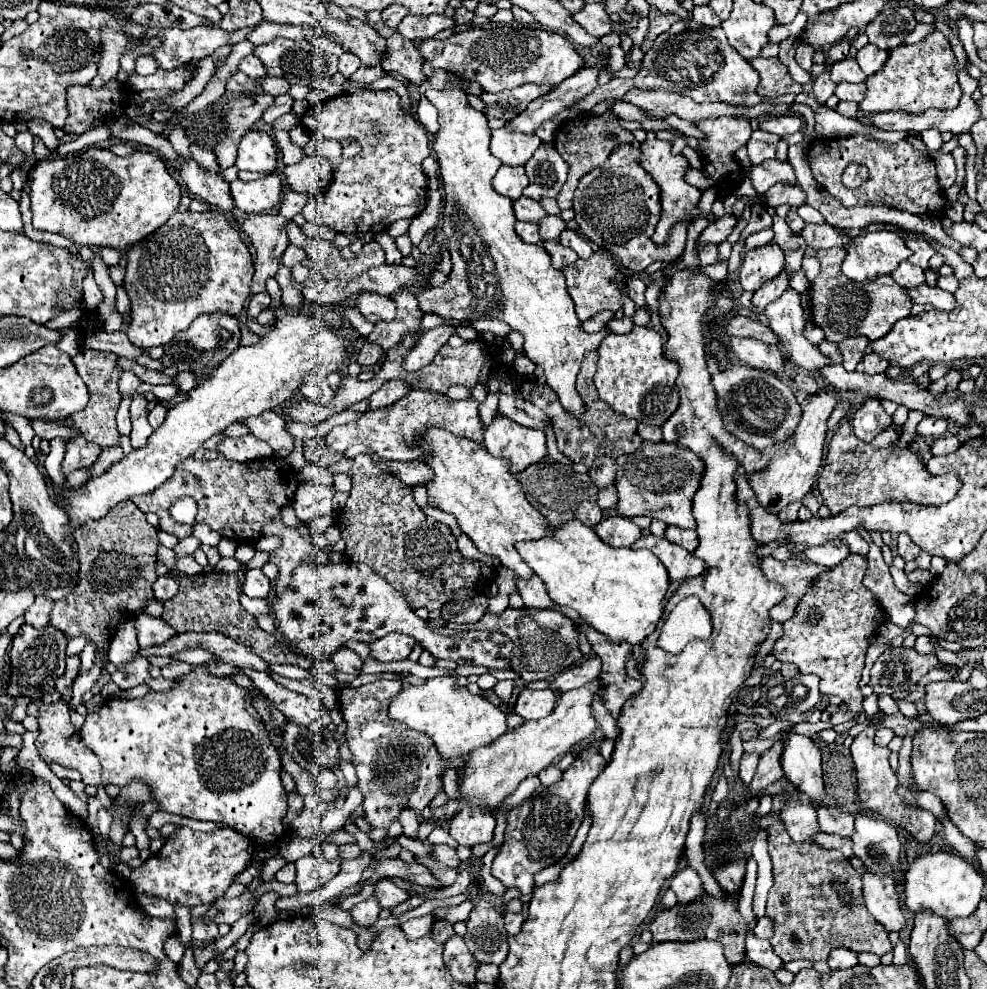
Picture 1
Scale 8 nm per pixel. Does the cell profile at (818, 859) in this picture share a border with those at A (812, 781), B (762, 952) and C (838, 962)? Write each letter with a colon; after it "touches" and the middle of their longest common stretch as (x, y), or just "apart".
A: apart
B: touches (775, 951)
C: touches (842, 947)

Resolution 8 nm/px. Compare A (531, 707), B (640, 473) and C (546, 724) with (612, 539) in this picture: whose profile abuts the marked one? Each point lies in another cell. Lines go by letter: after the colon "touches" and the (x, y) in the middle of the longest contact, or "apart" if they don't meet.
A: apart
B: touches (623, 516)
C: apart

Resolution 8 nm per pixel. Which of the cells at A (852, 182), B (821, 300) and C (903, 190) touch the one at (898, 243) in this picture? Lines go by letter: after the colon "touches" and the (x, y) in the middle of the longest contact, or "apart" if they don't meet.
A: apart
B: touches (853, 279)
C: apart

